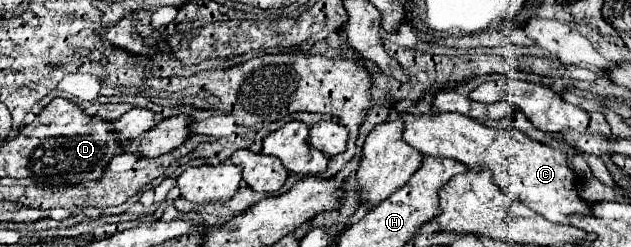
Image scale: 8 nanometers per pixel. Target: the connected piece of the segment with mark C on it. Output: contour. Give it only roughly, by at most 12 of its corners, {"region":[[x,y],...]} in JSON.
{"region":[[460,113],[410,115],[424,155],[490,171],[552,223],[590,215],[566,155]]}

